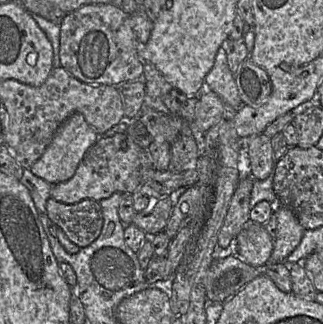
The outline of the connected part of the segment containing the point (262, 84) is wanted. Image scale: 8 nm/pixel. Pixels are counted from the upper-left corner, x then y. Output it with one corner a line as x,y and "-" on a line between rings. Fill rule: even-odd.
247,58
234,74
243,105
258,107
271,95
272,83
267,72

